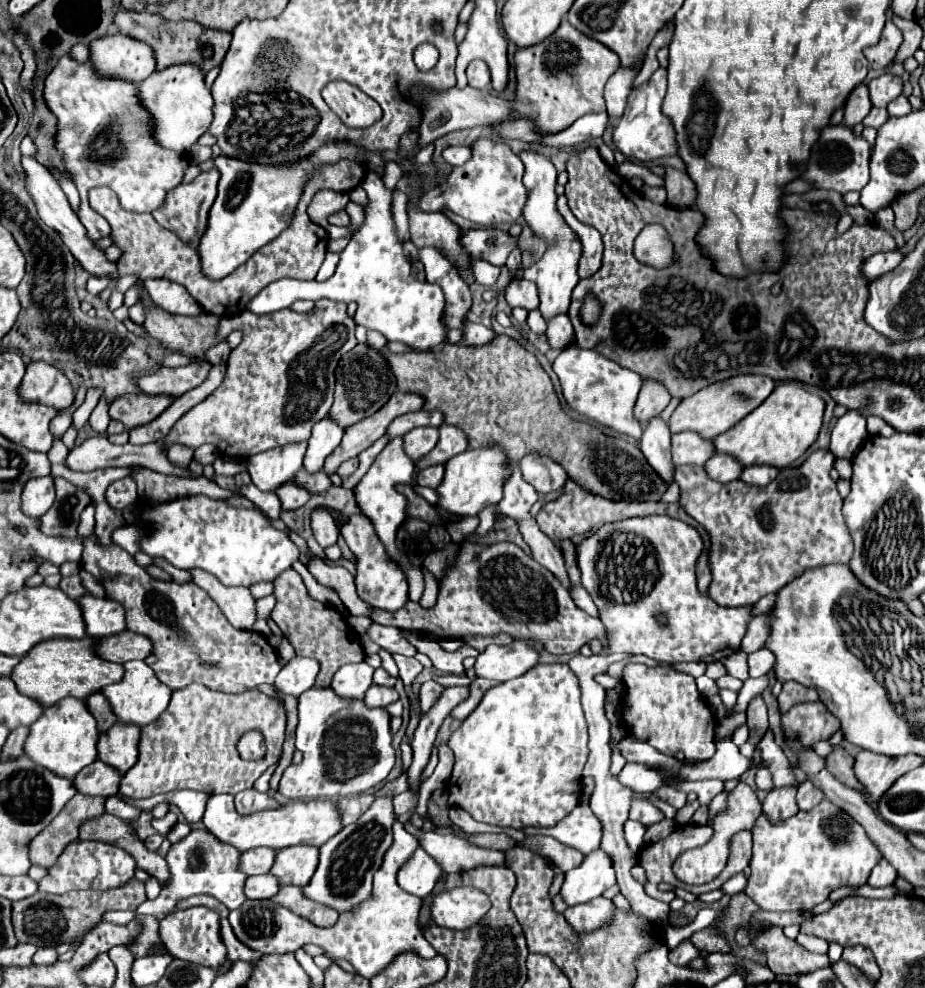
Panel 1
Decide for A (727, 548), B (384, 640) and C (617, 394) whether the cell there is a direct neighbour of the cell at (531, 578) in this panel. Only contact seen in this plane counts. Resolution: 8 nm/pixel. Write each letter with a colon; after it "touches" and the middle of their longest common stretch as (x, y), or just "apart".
A: apart
B: touches (387, 624)
C: apart

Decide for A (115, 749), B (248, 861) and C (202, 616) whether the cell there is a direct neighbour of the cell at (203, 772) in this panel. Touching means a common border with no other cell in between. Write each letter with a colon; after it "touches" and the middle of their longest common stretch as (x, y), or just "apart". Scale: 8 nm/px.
A: touches (138, 751)
B: apart
C: touches (214, 689)

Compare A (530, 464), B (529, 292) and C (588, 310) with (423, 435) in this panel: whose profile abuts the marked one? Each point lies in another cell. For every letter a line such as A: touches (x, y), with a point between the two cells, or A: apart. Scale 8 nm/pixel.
A: apart
B: apart
C: apart

